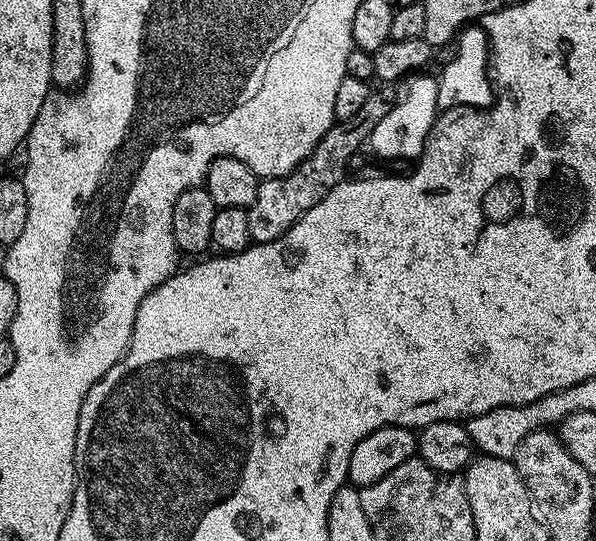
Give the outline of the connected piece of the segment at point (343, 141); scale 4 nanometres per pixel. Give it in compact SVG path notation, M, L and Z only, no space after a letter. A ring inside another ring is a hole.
M384 86L379 89L378 94L373 94L366 98L366 106L358 110L358 114L353 120L341 120L333 124L330 130L316 143L314 150L301 162L297 168L285 176L270 176L261 179L258 186L258 195L254 202L247 208L250 218L250 234L255 243L274 242L274 238L282 238L295 226L314 206L330 191L334 186L338 186L349 175L348 163L355 158L363 149L371 132L387 112L396 104L397 94L391 92L391 87Z

